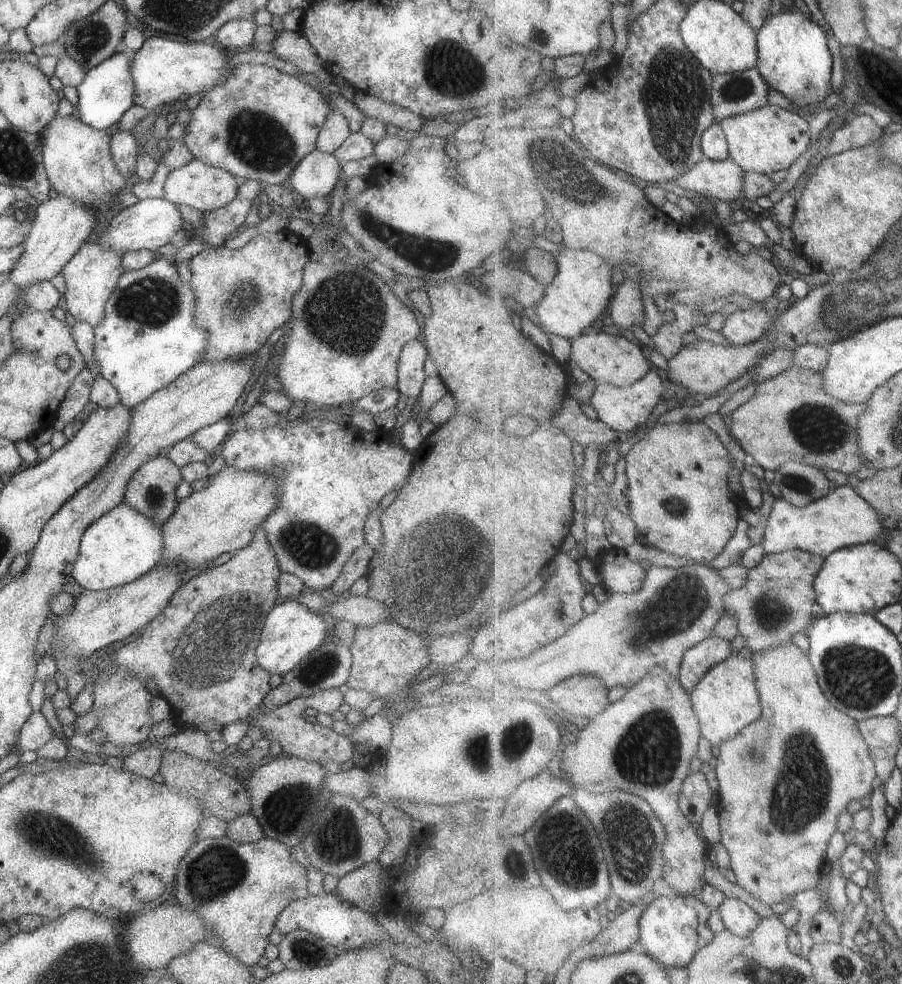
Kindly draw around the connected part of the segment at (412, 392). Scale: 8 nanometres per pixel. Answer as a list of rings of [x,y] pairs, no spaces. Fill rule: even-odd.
[[[419,340],[407,342],[401,350],[396,367],[396,390],[408,401],[416,401],[426,378],[423,362],[428,357],[424,344]]]

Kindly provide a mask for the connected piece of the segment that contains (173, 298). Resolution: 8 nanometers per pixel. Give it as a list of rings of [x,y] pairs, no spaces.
[[[155,258],[142,268],[124,271],[117,278],[103,306],[103,318],[93,327],[92,355],[99,369],[98,376],[115,388],[122,406],[130,410],[155,390],[167,386],[179,374],[189,370],[193,364],[201,362],[207,334],[193,324],[193,306],[191,286],[179,280],[176,266],[167,260]]]

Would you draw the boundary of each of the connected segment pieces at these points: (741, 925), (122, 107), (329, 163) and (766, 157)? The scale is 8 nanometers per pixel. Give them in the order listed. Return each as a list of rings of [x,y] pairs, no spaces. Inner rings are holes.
[[[726,898],[717,908],[717,912],[732,934],[741,937],[753,935],[761,925],[761,916],[741,900]]]
[[[125,48],[121,52],[115,51],[87,71],[81,83],[74,87],[77,92],[74,115],[80,122],[93,129],[111,131],[121,114],[133,105],[133,80],[129,78],[131,55],[131,50]]]
[[[317,149],[309,152],[297,166],[291,170],[284,185],[299,200],[321,198],[329,195],[337,177],[341,176],[341,163],[332,153],[323,153]]]
[[[767,105],[748,114],[725,118],[720,126],[728,141],[730,158],[744,172],[750,171],[766,176],[779,170],[789,170],[813,140],[808,118],[776,105]]]

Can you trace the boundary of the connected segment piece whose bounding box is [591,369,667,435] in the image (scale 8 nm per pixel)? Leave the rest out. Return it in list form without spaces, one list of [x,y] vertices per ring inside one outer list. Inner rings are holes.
[[[655,369],[650,371],[640,382],[629,387],[601,383],[598,384],[598,388],[593,394],[591,405],[597,412],[598,419],[618,434],[625,435],[629,432],[636,432],[645,426],[649,416],[653,414],[655,406],[661,402],[661,398],[667,397],[663,396],[664,385]]]

